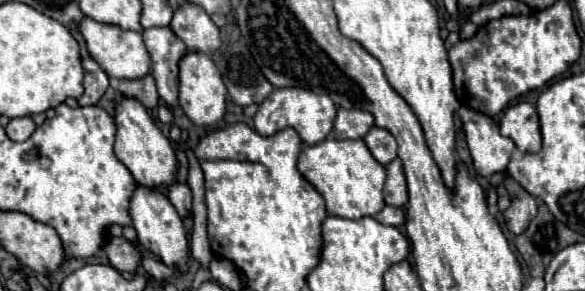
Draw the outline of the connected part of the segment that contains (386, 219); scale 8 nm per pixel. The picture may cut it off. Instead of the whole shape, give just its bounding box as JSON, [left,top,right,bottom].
[376,207,404,225]

